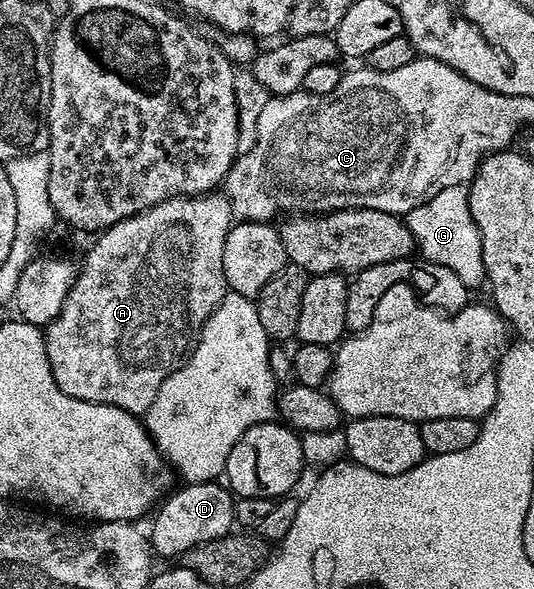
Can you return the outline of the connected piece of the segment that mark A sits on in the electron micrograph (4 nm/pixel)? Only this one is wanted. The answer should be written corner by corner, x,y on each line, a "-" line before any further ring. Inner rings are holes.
211,192
205,196
169,198
101,231
95,237
98,239
95,240
94,247
87,252
82,266
80,262
77,267
74,283
64,300
64,308
58,314
58,318
52,320
44,330
48,364
52,368
52,376
59,388
68,396
85,402
99,402
116,408
124,408
129,414
146,415
148,408
152,408
152,400
156,400
156,392
160,392
160,384
164,384
166,377
186,361
194,343
198,341
202,333
203,324
214,309
222,303
223,296
228,292
224,276
224,240
228,236
231,225
232,211
229,198
221,193

